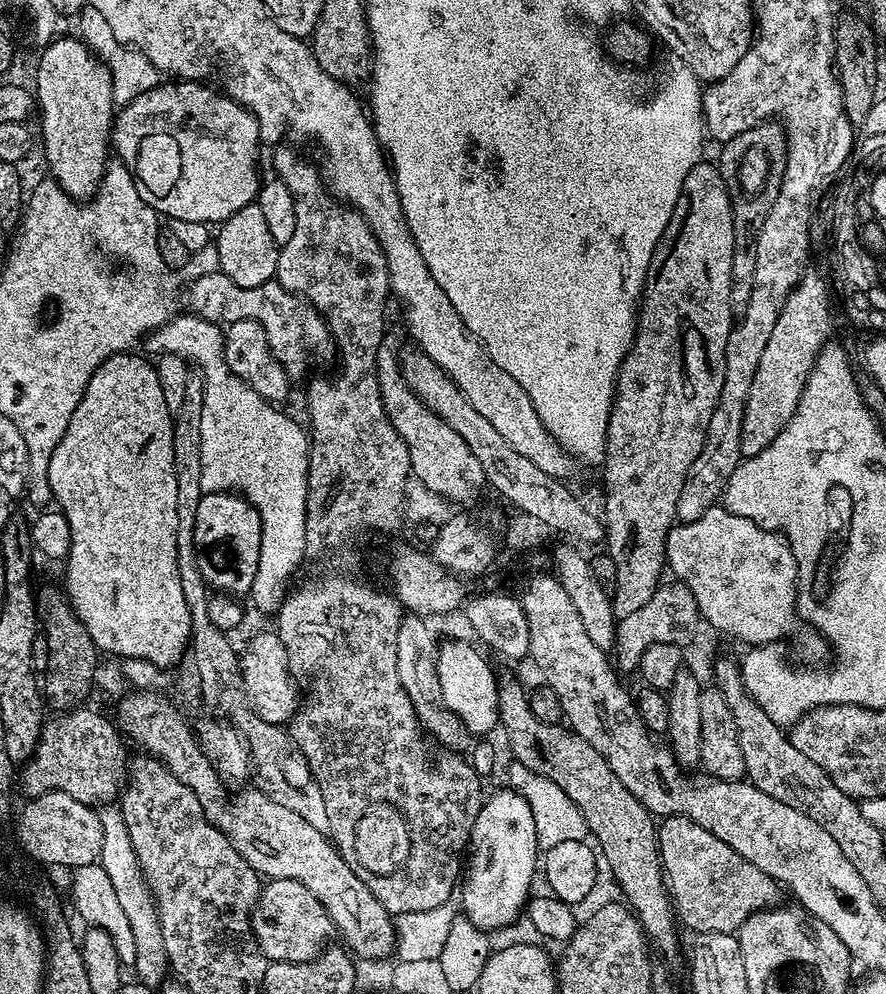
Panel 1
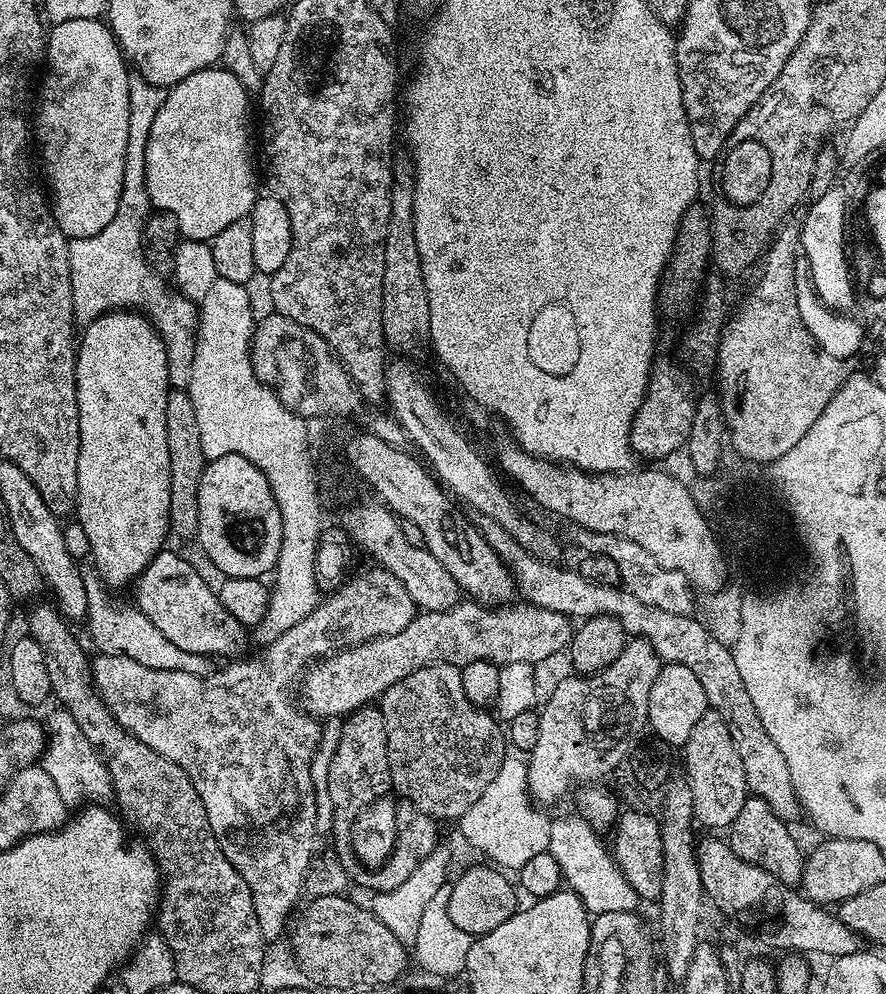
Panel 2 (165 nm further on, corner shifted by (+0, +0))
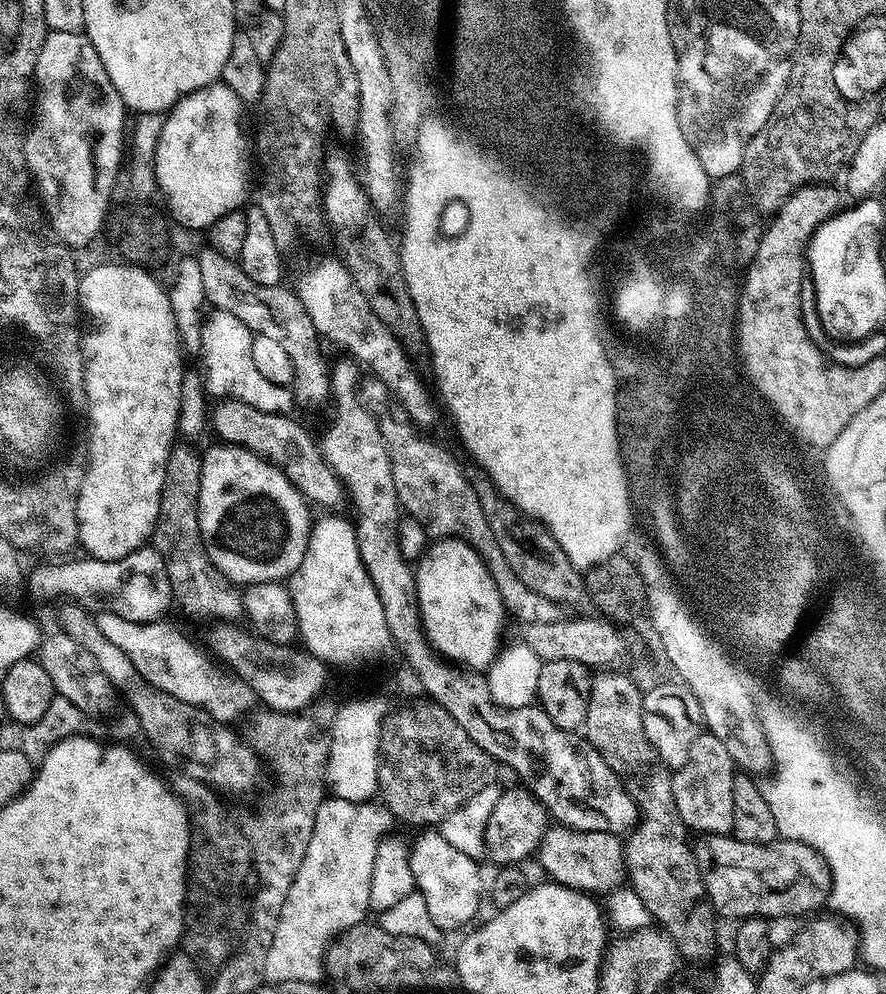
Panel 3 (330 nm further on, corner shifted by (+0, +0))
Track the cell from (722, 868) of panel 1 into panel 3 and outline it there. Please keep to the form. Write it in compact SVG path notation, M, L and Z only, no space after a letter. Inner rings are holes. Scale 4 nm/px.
M549 826L540 842L539 856L541 866L548 871L547 879L563 884L565 888L574 888L589 894L607 894L613 888L621 887L626 880L624 846L621 837L614 832L583 832L567 826Z

